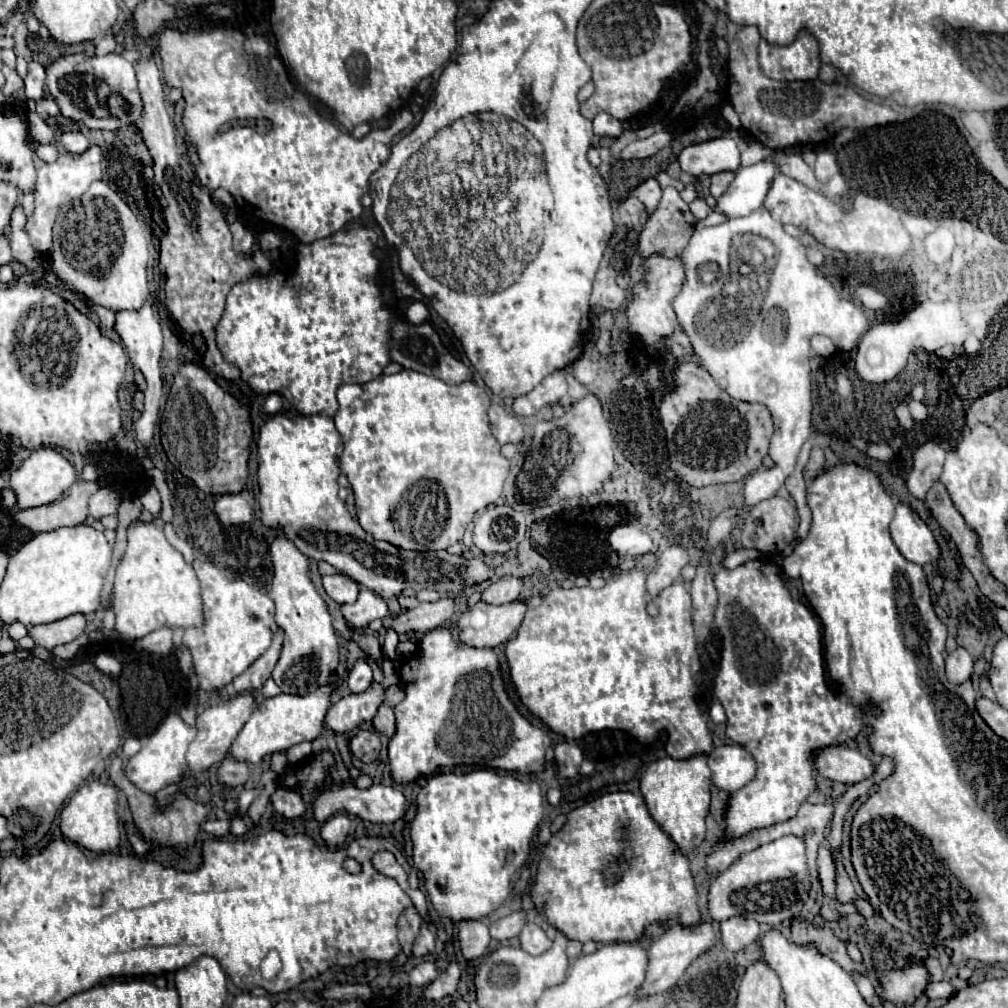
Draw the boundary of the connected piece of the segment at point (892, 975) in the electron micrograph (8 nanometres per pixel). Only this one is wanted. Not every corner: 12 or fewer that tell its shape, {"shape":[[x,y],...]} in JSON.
{"shape":[[921,963],[883,973],[885,999],[913,1003],[929,973]]}

